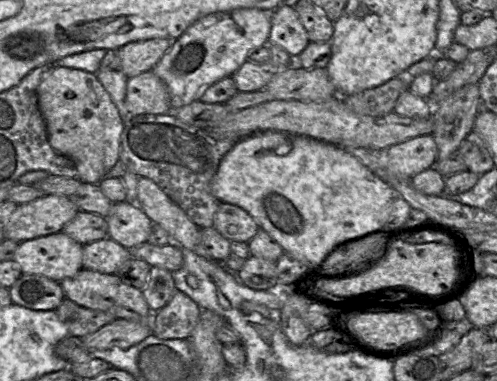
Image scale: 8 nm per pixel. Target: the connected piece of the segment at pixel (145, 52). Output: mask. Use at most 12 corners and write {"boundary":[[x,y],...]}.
{"boundary":[[154,38],[120,48],[128,79],[151,71],[173,42]]}

